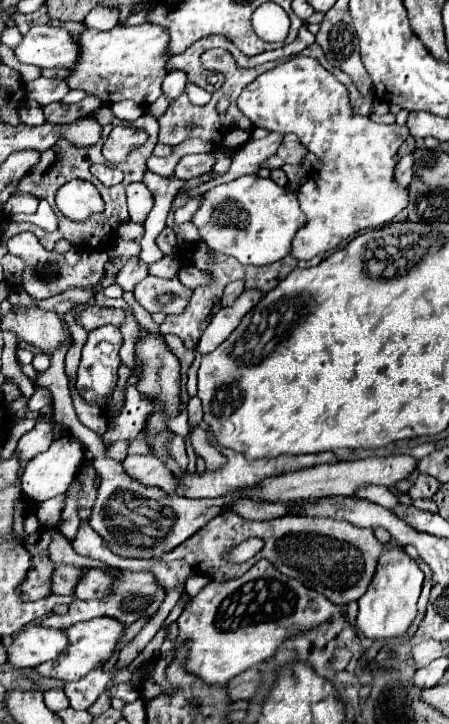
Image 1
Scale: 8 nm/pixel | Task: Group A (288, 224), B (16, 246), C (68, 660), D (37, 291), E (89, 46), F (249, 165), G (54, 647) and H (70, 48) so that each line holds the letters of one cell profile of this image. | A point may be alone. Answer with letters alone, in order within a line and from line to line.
A
B D
C
E
F
G
H

